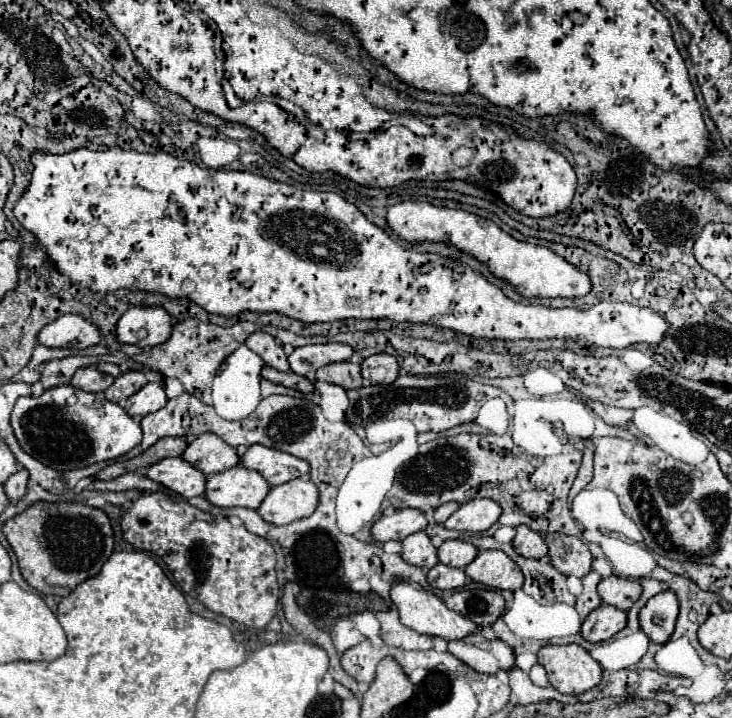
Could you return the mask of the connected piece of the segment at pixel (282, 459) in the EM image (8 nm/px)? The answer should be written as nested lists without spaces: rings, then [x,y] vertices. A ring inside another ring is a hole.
[[[251,445],[241,457],[241,465],[259,471],[269,481],[269,485],[283,485],[291,479],[307,477],[311,469],[305,459],[279,449],[269,449],[265,445]]]

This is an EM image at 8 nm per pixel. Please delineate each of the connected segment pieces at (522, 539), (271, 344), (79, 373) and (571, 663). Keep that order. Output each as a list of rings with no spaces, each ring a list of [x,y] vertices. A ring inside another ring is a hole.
[[[519,525],[517,527],[517,535],[513,539],[513,547],[519,555],[529,557],[529,559],[541,559],[547,555],[547,543],[543,539],[543,535],[539,535],[537,531],[529,529],[527,525]]]
[[[257,331],[245,343],[247,343],[247,347],[251,351],[255,351],[265,361],[265,365],[269,365],[269,367],[273,367],[277,371],[289,371],[287,355],[285,355],[283,347],[277,343],[277,339],[273,335]]]
[[[81,367],[81,369],[75,371],[75,375],[71,379],[71,385],[73,387],[83,389],[83,391],[89,391],[89,393],[101,393],[111,383],[113,383],[113,377],[107,375],[107,373],[101,373],[95,367]]]
[[[577,643],[545,645],[537,657],[547,671],[549,685],[561,693],[579,695],[601,681],[601,665]]]

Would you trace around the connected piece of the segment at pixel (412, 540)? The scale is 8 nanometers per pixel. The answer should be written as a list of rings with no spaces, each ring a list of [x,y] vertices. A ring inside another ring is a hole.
[[[419,531],[419,533],[403,539],[403,559],[421,569],[431,569],[439,563],[437,549],[433,547],[433,543],[425,531]]]

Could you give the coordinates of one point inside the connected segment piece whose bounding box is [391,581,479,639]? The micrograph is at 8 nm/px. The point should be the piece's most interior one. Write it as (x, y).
(419, 609)

